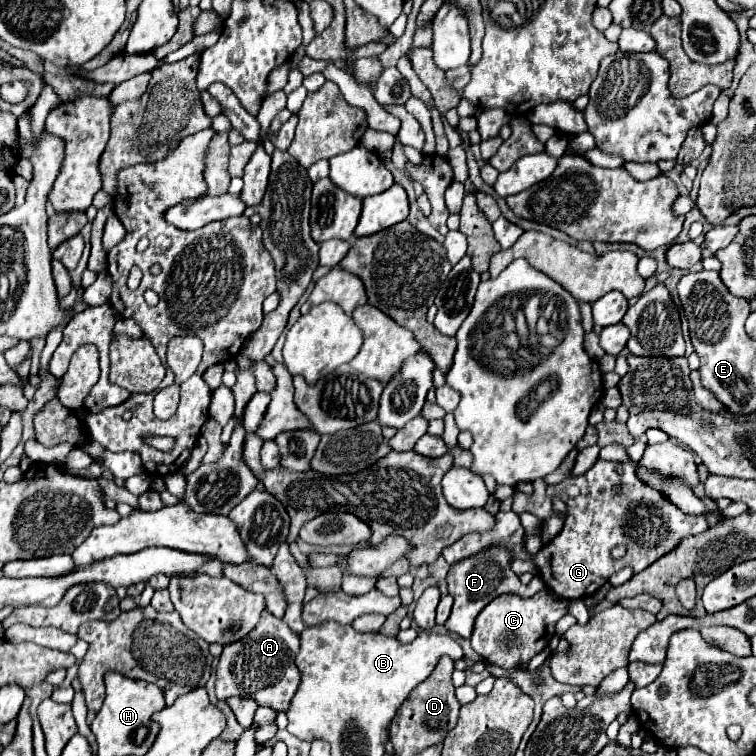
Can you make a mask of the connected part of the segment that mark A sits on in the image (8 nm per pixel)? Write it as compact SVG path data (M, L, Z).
M265 610L265 614L261 614L257 630L253 630L249 638L243 638L241 642L223 648L223 654L215 670L217 698L219 700L227 700L231 696L253 698L259 706L269 706L277 712L287 712L291 706L291 698L301 682L299 670L293 662L297 650L299 650L299 636L281 618L275 618Z

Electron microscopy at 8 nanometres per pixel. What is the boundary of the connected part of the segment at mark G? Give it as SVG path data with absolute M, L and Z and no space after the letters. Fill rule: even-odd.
M599 458L589 472L569 476L547 488L547 496L557 494L567 504L569 516L563 530L533 560L545 586L565 600L593 596L619 568L631 566L635 572L641 572L673 550L681 538L701 534L709 528L705 516L683 514L659 490L641 482L629 462L619 464ZM617 544L627 546L627 554L621 560L611 558L611 548Z

